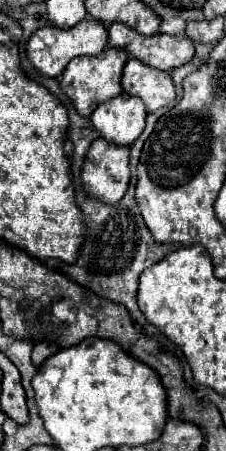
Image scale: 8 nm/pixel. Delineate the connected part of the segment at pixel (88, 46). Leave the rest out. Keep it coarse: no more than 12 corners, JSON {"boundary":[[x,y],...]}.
{"boundary":[[91,17],[73,29],[47,25],[26,53],[47,77],[79,55],[107,47],[107,27]]}

